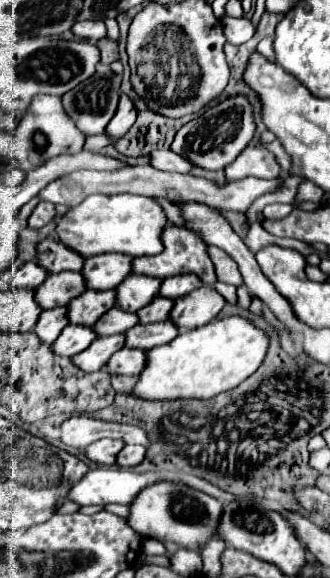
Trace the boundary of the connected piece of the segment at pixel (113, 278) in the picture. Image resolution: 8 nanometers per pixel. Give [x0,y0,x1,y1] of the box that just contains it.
[82,252,132,288]

